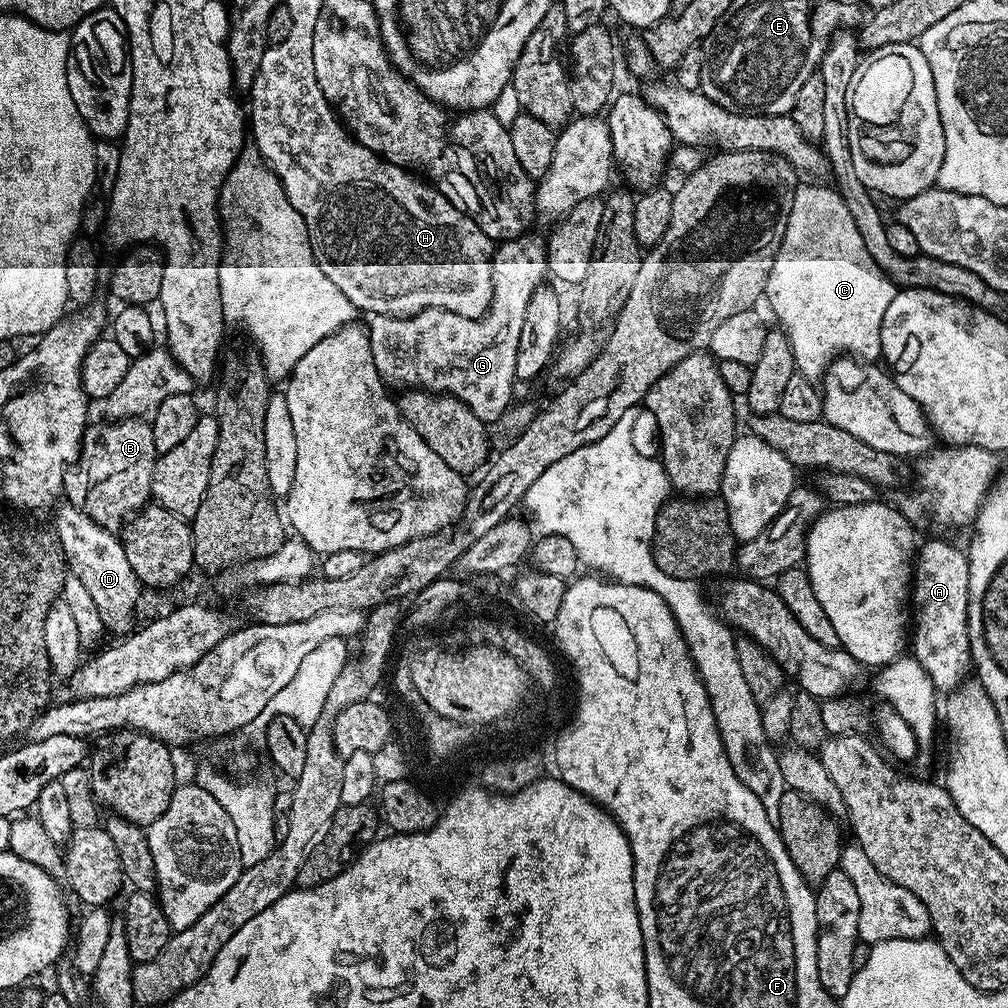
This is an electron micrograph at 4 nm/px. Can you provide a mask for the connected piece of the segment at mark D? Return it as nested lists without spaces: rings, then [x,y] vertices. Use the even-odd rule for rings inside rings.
[[[59,503],[55,512],[53,529],[64,552],[65,563],[71,575],[79,578],[89,591],[105,631],[129,633],[134,626],[132,622],[142,585],[127,561],[123,541],[111,529],[98,526],[88,514],[70,503]]]

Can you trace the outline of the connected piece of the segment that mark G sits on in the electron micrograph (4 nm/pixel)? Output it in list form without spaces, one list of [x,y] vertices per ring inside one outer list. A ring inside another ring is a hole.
[[[521,238],[519,240],[505,240],[495,249],[494,260],[498,265],[498,287],[492,294],[492,305],[488,307],[488,311],[478,320],[471,320],[465,316],[459,316],[453,312],[447,312],[441,308],[431,308],[430,310],[422,310],[416,312],[412,316],[377,316],[371,317],[372,324],[367,325],[368,337],[370,338],[370,346],[374,354],[374,366],[378,370],[381,380],[393,389],[399,390],[427,390],[429,392],[439,392],[445,396],[455,396],[457,400],[464,403],[469,410],[479,419],[485,422],[496,422],[500,419],[505,411],[513,403],[512,387],[518,384],[516,379],[516,359],[518,358],[518,338],[522,338],[522,322],[526,322],[526,305],[530,303],[530,294],[538,287],[545,283],[544,276],[549,275],[548,270],[548,253],[543,243],[535,244],[529,238]]]

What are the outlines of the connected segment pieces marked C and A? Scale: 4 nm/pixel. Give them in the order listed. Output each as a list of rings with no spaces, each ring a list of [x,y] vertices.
[[[801,183],[790,206],[782,246],[764,288],[766,304],[768,300],[773,314],[780,319],[779,327],[788,334],[796,370],[807,380],[816,382],[839,354],[851,354],[864,362],[879,361],[882,318],[886,318],[886,310],[890,310],[897,291],[897,285],[870,258],[870,250],[866,250],[866,242],[862,242],[862,234],[858,234],[858,226],[854,226],[854,218],[839,191],[835,187],[819,188],[816,184]]]
[[[928,540],[925,544],[923,541],[919,545],[910,608],[914,613],[911,655],[926,670],[933,689],[947,694],[969,675],[972,662],[972,652],[968,649],[968,558],[963,547],[955,548],[944,540]]]

